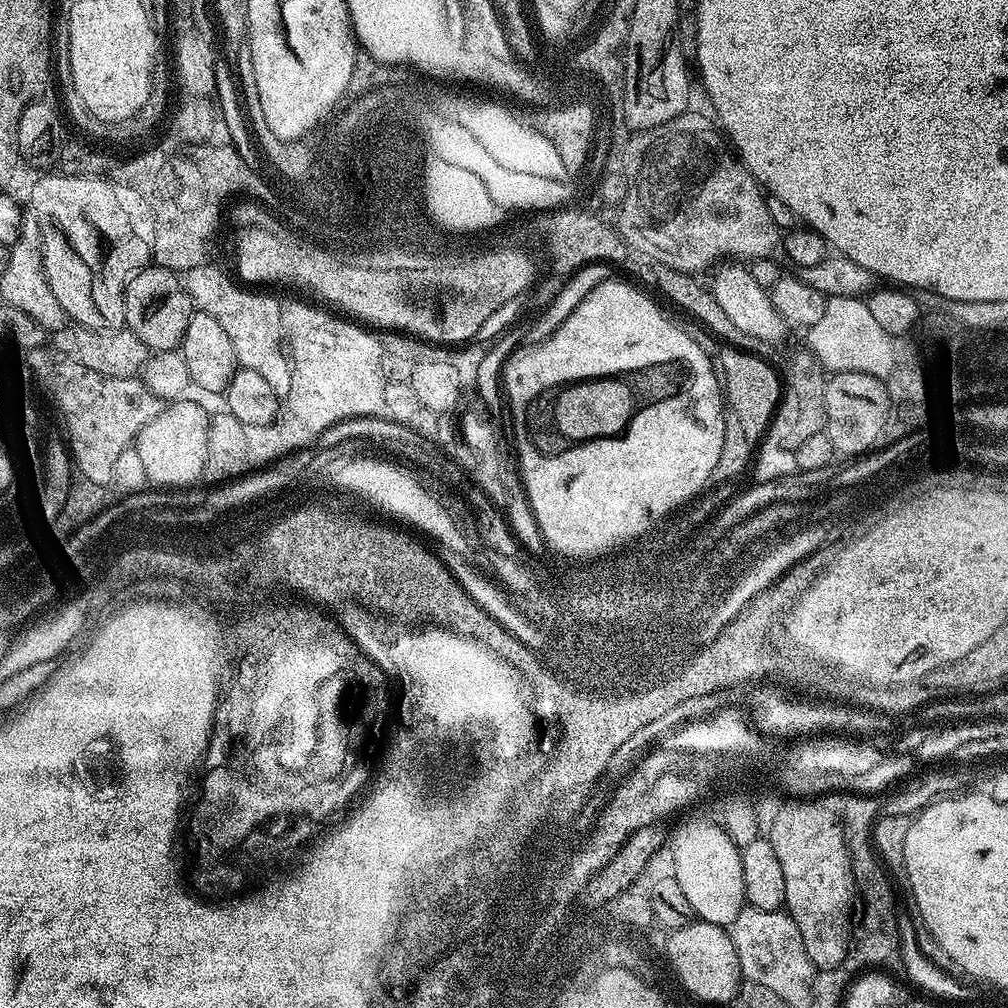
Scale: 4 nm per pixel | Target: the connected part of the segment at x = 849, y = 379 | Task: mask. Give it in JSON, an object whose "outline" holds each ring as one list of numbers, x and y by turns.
{"outline":[[838,372,828,380,824,419,830,442,837,453,856,458,877,447,876,439,885,435,880,428,887,403,887,390,882,381,870,374]]}

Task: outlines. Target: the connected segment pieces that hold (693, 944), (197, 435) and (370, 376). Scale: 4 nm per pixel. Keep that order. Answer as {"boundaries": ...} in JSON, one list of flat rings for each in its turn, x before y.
{"boundaries":[[[693,922,678,930,670,942,670,954,676,960,676,968,684,976,679,987,708,1004,727,1005,736,996,742,979,738,950,734,950,732,933,719,924]],[[191,398,178,399,161,407,160,413,152,417,152,420,136,436,134,450,142,458,142,466,146,466,146,474,154,485,165,484,168,488,184,488,187,484,195,482,199,476,205,475,204,467,208,461,208,422,210,412,207,412,200,404,195,404]],[[292,300,283,305,284,335,290,351,292,389,286,398,291,415,305,429,313,428,319,434,340,421,348,422,351,416,376,418,384,412,386,377,383,372,384,344,381,337,371,336,367,327,331,316,327,307,303,304]]]}

